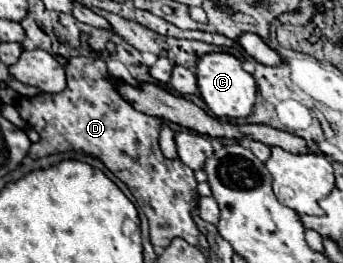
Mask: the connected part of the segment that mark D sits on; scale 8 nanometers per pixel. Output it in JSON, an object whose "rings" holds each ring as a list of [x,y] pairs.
{"rings":[[[70,57],[64,65],[68,85],[62,93],[56,93],[56,95],[42,93],[42,95],[34,95],[34,97],[18,97],[16,99],[20,117],[40,135],[40,141],[30,145],[28,157],[38,159],[44,155],[64,153],[70,149],[94,155],[122,183],[126,183],[126,187],[132,191],[132,195],[136,197],[140,207],[146,207],[142,211],[150,221],[150,241],[154,247],[168,247],[172,243],[172,239],[176,239],[176,237],[186,239],[190,245],[198,245],[200,231],[196,229],[196,223],[190,217],[190,209],[194,207],[194,201],[196,201],[196,179],[194,179],[192,169],[186,169],[186,165],[182,165],[182,161],[178,161],[178,159],[164,157],[164,153],[158,147],[158,133],[162,127],[162,119],[144,115],[144,113],[136,111],[130,103],[126,103],[118,95],[110,73],[102,71],[102,67],[106,67],[106,65],[100,59]]]}

